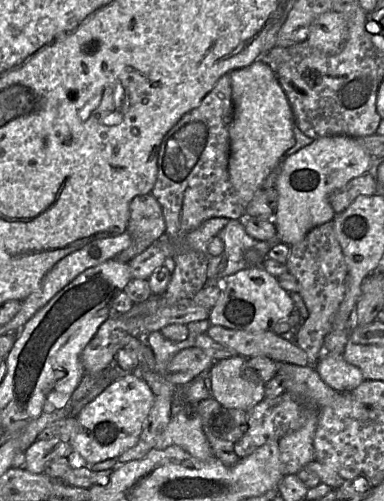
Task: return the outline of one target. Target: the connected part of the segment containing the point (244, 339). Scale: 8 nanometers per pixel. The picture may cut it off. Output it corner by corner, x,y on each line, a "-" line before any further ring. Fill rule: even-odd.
211,325
206,334
216,343
244,358
264,356
276,362
311,366
306,352
294,341
286,340
272,331
251,332

